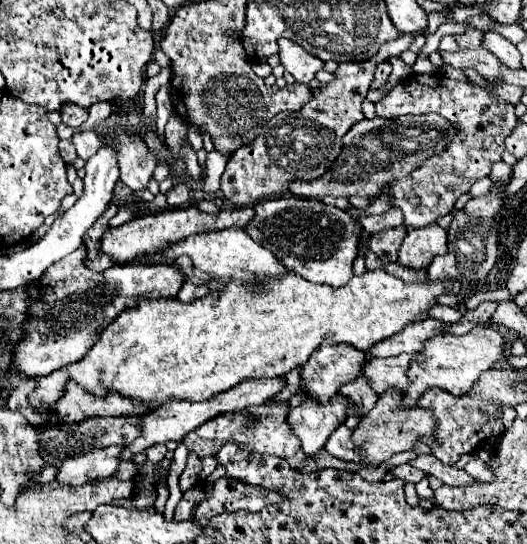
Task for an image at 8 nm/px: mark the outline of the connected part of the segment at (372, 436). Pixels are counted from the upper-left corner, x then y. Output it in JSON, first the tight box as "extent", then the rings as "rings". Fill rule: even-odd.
{"extent":[353,387,437,465],"rings":[[[391,387],[383,395],[379,395],[379,401],[375,403],[373,411],[369,411],[365,417],[361,417],[359,427],[353,431],[353,443],[359,447],[363,455],[365,465],[379,465],[401,451],[411,451],[415,443],[421,441],[421,437],[431,437],[437,427],[437,417],[431,411],[425,411],[423,407],[401,407],[401,389]]]}

